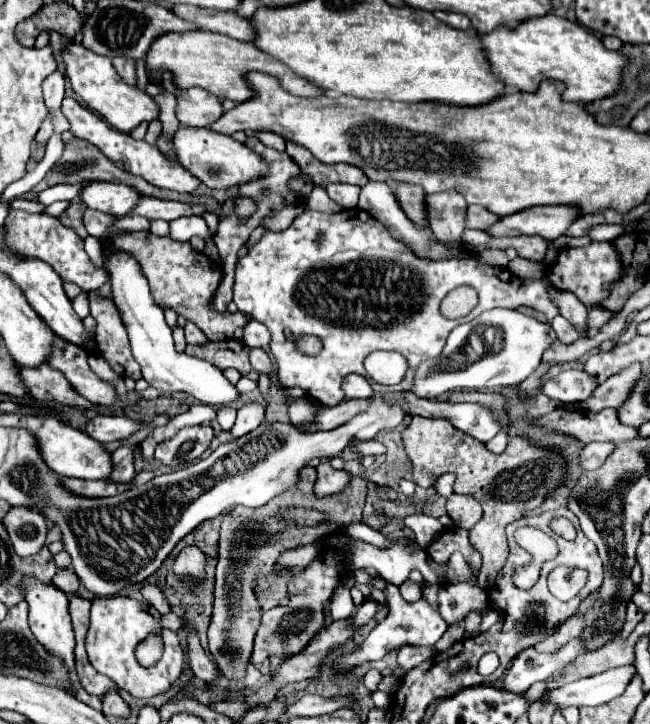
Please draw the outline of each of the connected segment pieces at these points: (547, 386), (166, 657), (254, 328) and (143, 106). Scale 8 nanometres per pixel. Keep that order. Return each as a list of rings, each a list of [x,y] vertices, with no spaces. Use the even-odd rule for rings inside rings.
[[[563,370],[559,376],[543,384],[543,394],[565,404],[575,404],[589,398],[597,386],[599,382],[585,370]]]
[[[127,596],[95,598],[91,604],[91,624],[85,638],[89,662],[97,672],[109,676],[121,690],[127,690],[133,698],[147,700],[155,694],[165,692],[181,676],[181,670],[183,670],[183,662],[185,662],[183,648],[179,644],[177,634],[171,630],[165,630],[165,652],[157,664],[143,668],[133,656],[137,642],[141,642],[151,632],[157,632],[161,628],[159,618],[161,614],[155,608]]]
[[[249,320],[245,326],[243,326],[243,344],[247,346],[259,346],[259,348],[267,348],[269,346],[269,330],[257,322],[257,320]]]
[[[69,42],[69,44],[61,46],[61,58],[63,58],[63,66],[65,66],[65,76],[69,78],[73,92],[93,112],[97,112],[101,118],[105,118],[119,132],[131,132],[141,122],[151,122],[153,118],[159,116],[159,108],[153,102],[153,98],[149,94],[141,92],[137,86],[125,84],[121,80],[121,76],[117,76],[115,68],[111,64],[111,58],[89,52],[87,48],[83,48],[77,42]]]

